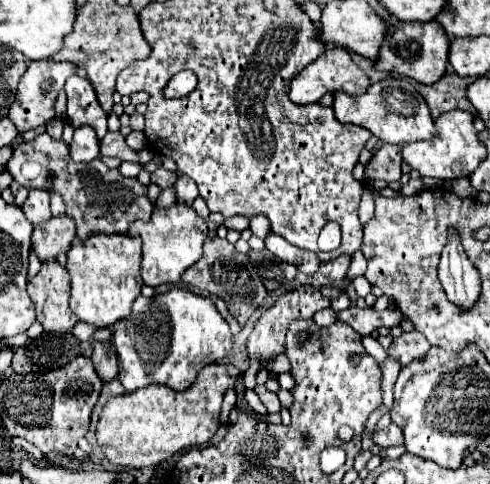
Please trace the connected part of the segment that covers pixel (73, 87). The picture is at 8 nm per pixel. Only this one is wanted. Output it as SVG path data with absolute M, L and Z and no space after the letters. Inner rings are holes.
M74 74L72 78L68 78L64 90L68 94L68 112L66 114L68 114L68 120L72 122L72 126L74 128L84 126L84 124L92 126L96 130L98 140L102 140L104 134L108 132L108 126L106 126L108 114L96 102L92 84L86 78Z

